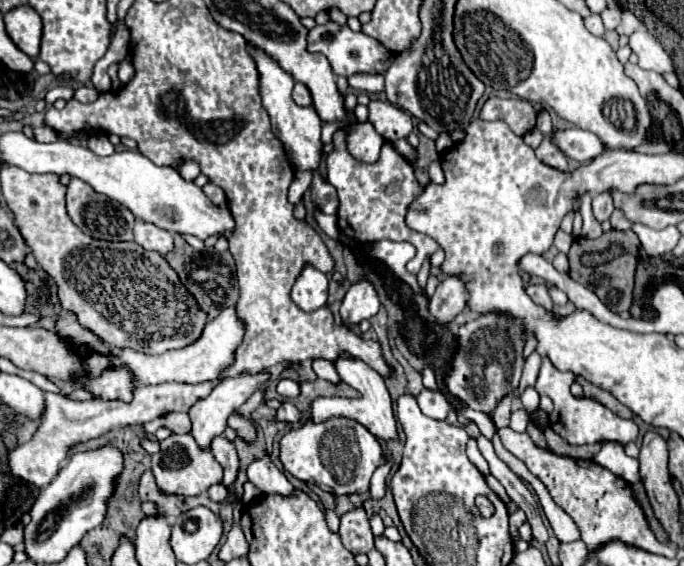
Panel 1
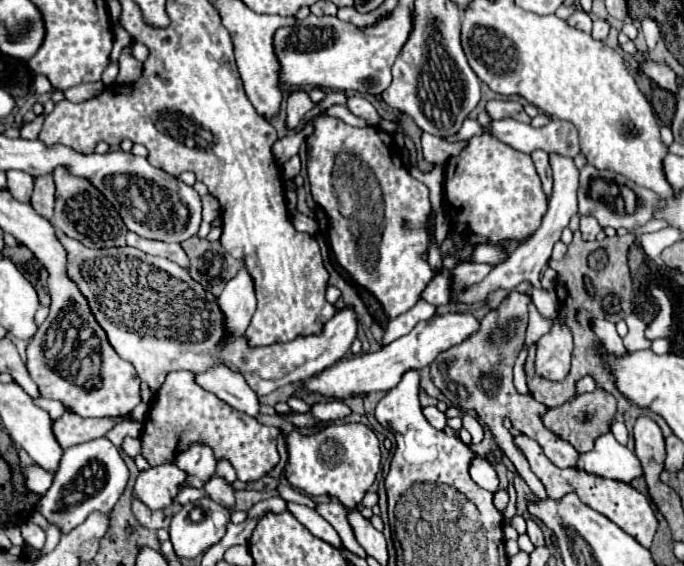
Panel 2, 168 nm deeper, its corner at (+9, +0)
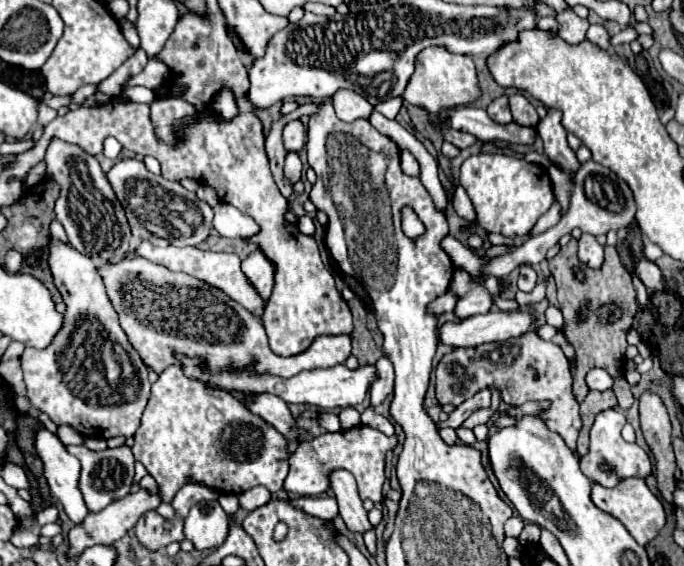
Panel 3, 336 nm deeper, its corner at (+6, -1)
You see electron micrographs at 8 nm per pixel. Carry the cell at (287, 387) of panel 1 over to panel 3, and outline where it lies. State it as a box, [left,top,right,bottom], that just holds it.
[318,413,340,433]

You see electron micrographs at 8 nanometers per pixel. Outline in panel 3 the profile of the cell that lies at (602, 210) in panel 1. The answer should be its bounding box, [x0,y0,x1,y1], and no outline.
[578,233,604,269]

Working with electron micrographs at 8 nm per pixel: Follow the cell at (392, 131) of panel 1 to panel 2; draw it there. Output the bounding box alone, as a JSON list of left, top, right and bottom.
[347,96,397,134]

